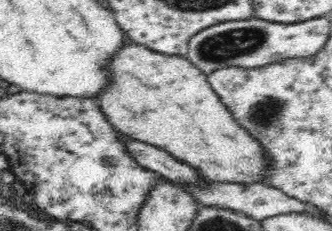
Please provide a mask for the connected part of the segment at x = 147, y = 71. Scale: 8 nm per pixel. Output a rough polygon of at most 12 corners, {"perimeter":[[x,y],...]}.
{"perimeter":[[123,44],[92,96],[214,183],[268,157],[181,55]]}

